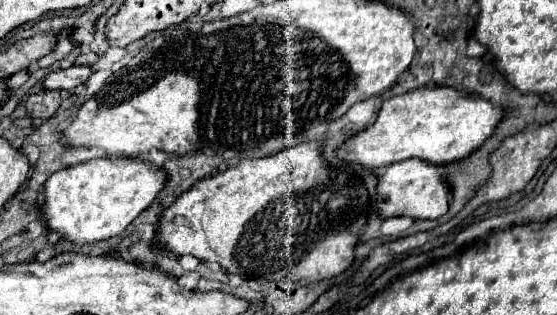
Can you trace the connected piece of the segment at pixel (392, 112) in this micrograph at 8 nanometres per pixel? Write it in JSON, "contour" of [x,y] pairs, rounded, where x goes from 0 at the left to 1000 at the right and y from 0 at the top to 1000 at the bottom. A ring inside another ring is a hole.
{"contour":[[[750,279],[686,324],[675,387],[625,438],[600,476],[600,495],[618,521],[639,521],[668,540],[736,502],[801,527],[862,470],[887,419],[901,362],[901,343],[811,279]]]}

